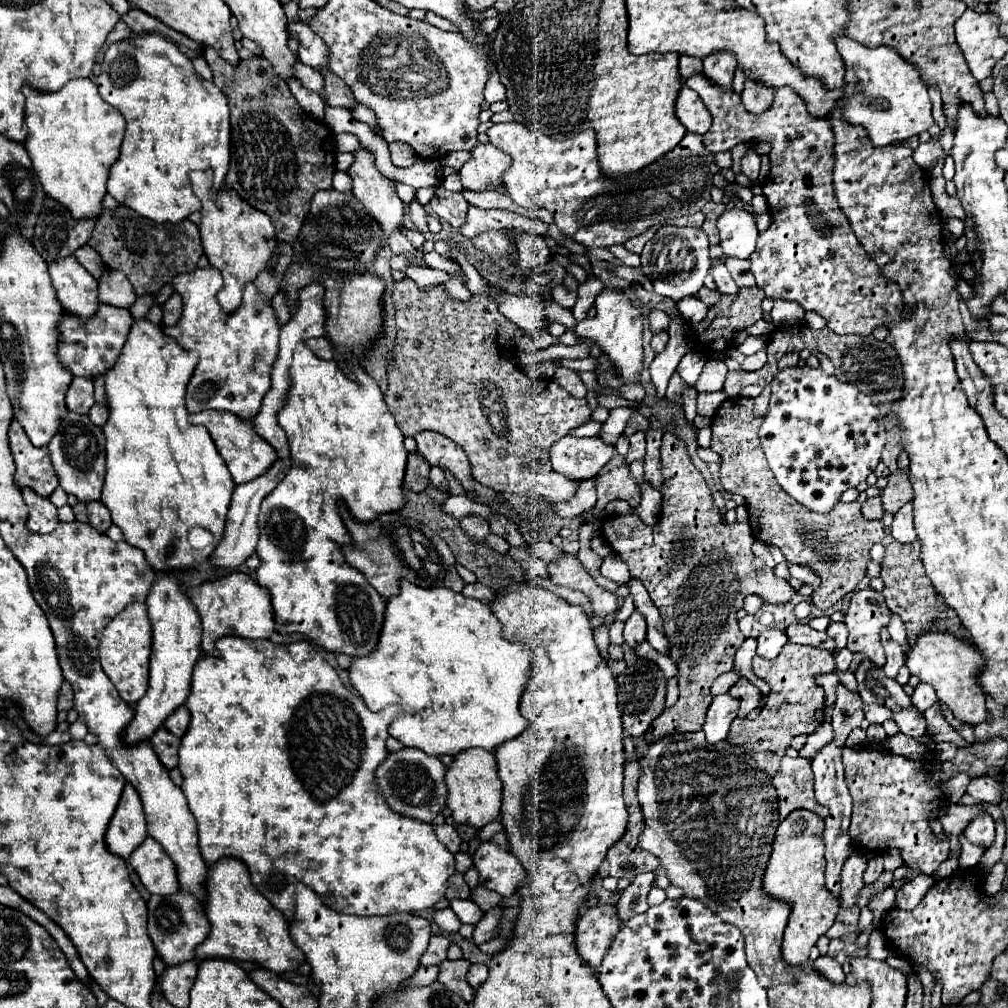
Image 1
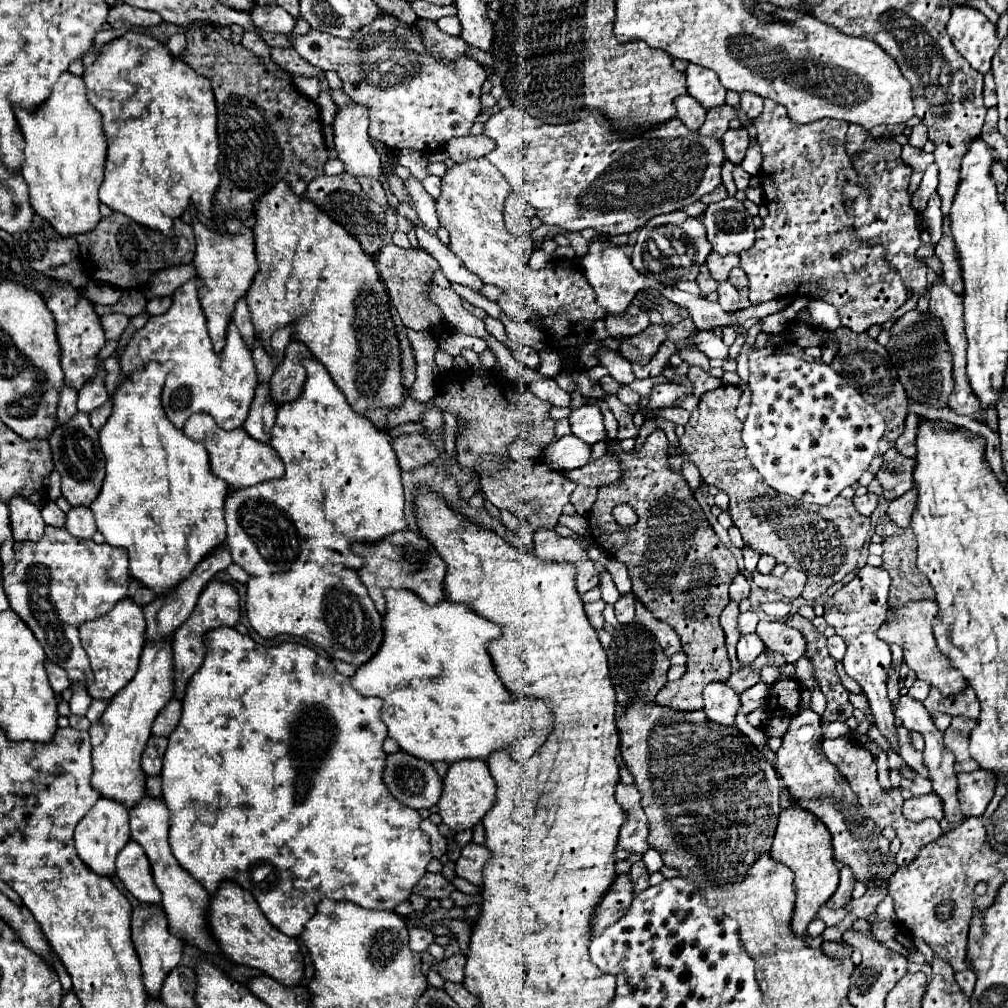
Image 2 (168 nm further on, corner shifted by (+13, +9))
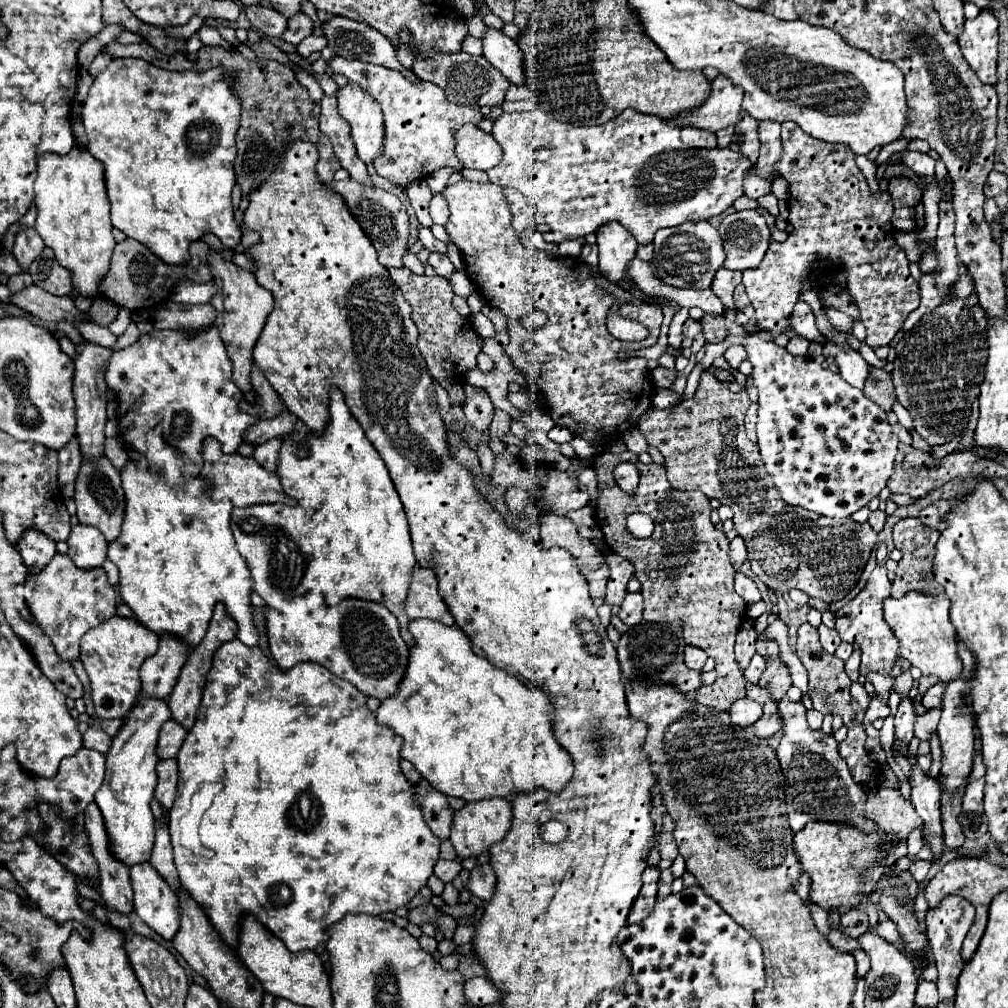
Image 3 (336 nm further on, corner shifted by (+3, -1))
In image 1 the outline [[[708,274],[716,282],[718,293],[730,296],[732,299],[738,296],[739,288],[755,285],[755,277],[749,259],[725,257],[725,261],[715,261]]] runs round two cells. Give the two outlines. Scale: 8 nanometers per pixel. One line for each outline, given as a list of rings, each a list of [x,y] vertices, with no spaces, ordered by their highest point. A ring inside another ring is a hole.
[[[725,257],[725,265],[739,288],[752,287],[755,285],[755,277],[749,259],[732,259]]]
[[[715,261],[709,269],[709,273],[718,289],[720,295],[730,296],[730,298],[735,299],[739,294],[739,287],[732,279],[730,271],[727,270],[725,261]]]

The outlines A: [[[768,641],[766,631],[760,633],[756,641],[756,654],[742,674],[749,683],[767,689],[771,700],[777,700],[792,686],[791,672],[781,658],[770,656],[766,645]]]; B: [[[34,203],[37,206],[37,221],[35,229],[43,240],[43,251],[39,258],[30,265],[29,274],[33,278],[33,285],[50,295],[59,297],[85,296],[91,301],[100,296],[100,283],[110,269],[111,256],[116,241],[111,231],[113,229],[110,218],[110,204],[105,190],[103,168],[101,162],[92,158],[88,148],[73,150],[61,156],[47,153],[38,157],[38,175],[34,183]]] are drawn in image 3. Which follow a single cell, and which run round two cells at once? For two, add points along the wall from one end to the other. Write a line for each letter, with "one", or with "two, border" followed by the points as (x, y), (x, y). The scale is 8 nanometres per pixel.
A: two, border (756, 654), (763, 659), (764, 664), (757, 682), (758, 684)
B: two, border (46, 246), (51, 249), (56, 261), (70, 274), (72, 284), (70, 295)

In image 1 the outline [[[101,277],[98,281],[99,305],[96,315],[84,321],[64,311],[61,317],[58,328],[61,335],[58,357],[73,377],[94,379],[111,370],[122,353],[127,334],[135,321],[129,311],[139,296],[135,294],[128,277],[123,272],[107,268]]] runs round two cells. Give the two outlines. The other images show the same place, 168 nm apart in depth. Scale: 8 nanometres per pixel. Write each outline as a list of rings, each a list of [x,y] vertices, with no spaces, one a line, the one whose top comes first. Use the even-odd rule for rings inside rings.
[[[105,269],[98,281],[99,303],[131,310],[139,296],[135,294],[128,277],[120,271]]]
[[[99,303],[96,315],[85,321],[64,311],[58,328],[61,335],[58,350],[60,362],[73,377],[94,379],[98,375],[105,375],[118,361],[134,321],[129,310],[108,304]]]

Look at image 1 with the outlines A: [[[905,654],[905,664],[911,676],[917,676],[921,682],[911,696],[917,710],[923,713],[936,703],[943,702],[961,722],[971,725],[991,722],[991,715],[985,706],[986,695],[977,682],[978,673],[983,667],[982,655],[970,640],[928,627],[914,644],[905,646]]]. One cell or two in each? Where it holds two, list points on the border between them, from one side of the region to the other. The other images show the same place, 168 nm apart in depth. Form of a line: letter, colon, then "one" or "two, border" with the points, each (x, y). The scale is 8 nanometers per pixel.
A: two, border (921, 683), (924, 682), (933, 687), (939, 702)

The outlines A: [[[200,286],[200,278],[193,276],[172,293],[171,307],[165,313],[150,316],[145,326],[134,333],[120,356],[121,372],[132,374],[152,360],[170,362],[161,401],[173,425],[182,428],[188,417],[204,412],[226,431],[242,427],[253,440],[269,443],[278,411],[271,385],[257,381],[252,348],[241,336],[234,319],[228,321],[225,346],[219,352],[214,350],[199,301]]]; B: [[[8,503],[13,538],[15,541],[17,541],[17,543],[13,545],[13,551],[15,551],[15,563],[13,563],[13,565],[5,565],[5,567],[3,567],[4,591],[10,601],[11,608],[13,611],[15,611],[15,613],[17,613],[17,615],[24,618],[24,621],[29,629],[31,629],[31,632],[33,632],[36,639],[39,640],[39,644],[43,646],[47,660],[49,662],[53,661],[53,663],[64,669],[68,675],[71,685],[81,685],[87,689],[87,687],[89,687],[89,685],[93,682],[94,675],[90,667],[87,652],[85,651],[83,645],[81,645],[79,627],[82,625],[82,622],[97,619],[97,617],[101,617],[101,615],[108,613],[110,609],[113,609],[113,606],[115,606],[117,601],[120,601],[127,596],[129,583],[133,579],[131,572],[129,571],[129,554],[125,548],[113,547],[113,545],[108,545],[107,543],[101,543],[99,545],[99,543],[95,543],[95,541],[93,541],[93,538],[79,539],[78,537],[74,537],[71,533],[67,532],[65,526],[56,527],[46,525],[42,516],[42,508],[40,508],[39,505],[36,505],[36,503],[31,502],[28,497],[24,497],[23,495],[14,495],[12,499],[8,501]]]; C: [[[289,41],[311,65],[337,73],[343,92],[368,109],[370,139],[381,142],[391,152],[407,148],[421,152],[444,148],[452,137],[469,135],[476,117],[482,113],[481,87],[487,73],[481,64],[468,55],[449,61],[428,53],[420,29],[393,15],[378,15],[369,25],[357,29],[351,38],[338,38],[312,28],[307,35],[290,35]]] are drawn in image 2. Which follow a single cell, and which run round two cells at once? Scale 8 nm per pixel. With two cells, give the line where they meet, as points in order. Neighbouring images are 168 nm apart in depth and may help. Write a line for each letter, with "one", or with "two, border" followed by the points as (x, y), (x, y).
A: two, border (259, 383), (253, 390), (252, 400), (249, 403), (248, 412), (242, 426)
B: two, border (46, 525), (38, 540), (17, 541)
C: one

